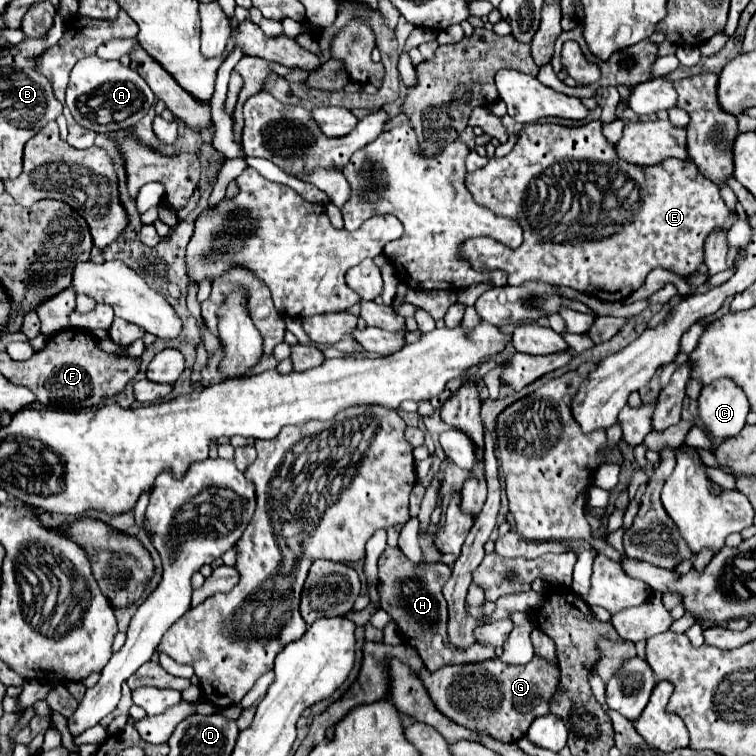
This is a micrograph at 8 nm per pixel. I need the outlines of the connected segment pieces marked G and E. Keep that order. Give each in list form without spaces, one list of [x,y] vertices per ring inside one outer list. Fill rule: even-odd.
[[[495,657],[483,663],[447,665],[433,673],[427,669],[419,673],[429,697],[445,717],[473,731],[485,729],[495,739],[505,743],[521,739],[537,717],[549,713],[557,675],[557,667],[541,657],[533,657],[533,661],[527,665],[507,665]]]
[[[591,121],[581,127],[555,123],[525,125],[509,155],[491,157],[483,169],[469,173],[465,183],[479,205],[491,209],[495,215],[515,219],[523,231],[527,231],[521,247],[501,255],[489,255],[491,261],[483,263],[483,271],[507,271],[507,285],[513,287],[527,281],[543,281],[567,285],[601,301],[625,301],[643,285],[645,277],[655,267],[689,277],[703,263],[705,239],[715,229],[727,231],[739,219],[737,213],[727,209],[717,185],[707,181],[691,159],[679,161],[669,157],[653,167],[621,161],[613,145],[603,137],[601,121]]]

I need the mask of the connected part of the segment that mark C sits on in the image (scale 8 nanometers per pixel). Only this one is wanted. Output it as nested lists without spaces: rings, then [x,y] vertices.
[[[719,379],[701,389],[699,419],[715,439],[731,439],[745,427],[749,403],[731,379]]]

